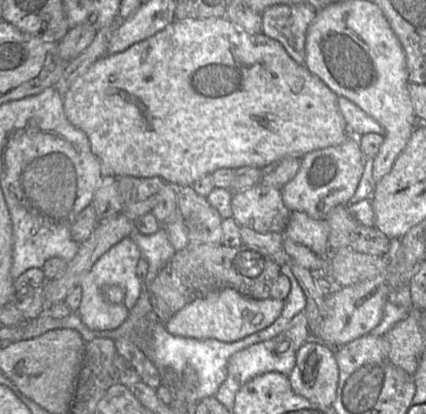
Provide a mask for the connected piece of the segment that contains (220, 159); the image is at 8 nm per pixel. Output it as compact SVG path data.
M228 18L174 20L153 36L135 43L128 49L105 54L97 59L70 86L63 96L64 115L71 125L88 138L93 154L102 166L103 177L133 176L139 178L159 177L176 187L192 186L202 177L223 168L236 170L245 166L263 169L283 158L302 158L319 149L342 144L350 135L338 107L338 96L317 76L298 64L280 42L263 33L250 35Z

